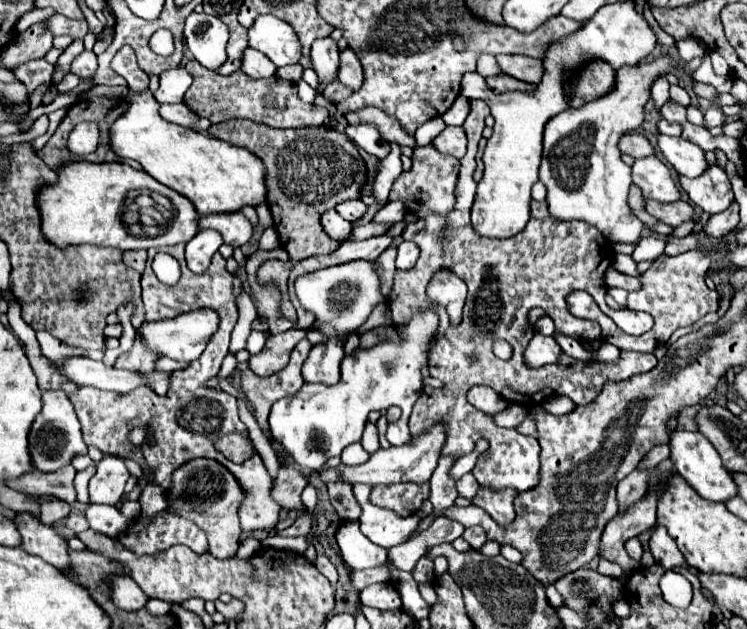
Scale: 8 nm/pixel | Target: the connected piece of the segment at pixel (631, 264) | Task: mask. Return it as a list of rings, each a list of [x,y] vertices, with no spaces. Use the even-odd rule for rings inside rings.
[[[617,254],[613,266],[615,266],[619,272],[631,274],[631,276],[639,276],[637,270],[635,270],[635,260],[633,260],[629,254]]]

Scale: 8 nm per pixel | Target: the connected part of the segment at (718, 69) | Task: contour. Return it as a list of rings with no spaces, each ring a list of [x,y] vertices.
[[[712,51],[709,53],[713,69],[716,75],[728,75],[730,68],[726,60],[717,52]]]

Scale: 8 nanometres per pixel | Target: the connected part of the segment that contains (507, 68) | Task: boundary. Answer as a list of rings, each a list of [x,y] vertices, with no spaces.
[[[501,54],[501,56],[497,56],[497,64],[505,74],[525,80],[525,82],[531,82],[531,84],[537,84],[543,74],[541,60],[519,56],[519,54],[517,56],[515,54]]]

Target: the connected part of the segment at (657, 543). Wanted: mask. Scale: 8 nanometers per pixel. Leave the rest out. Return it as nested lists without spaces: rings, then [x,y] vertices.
[[[657,528],[657,530],[653,532],[653,536],[651,536],[651,540],[649,540],[649,548],[651,548],[651,554],[653,554],[655,562],[659,562],[665,570],[673,570],[673,568],[677,568],[677,566],[689,568],[687,562],[685,562],[685,558],[683,558],[683,554],[677,552],[675,542],[673,542],[671,536],[665,532],[665,528],[663,528],[663,530]]]

